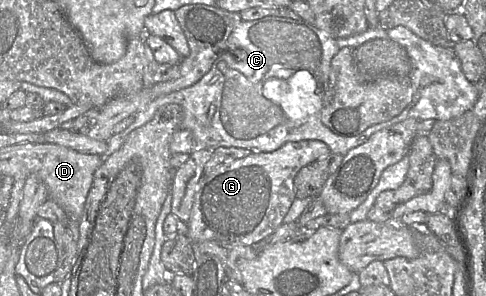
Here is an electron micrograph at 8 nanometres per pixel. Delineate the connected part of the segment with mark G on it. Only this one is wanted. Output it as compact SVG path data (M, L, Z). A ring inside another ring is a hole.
M319 140L292 141L272 152L252 152L244 158L219 165L210 175L202 175L197 184L185 235L192 244L215 241L230 245L257 245L283 223L296 199L294 179L299 170L329 153L330 148Z

